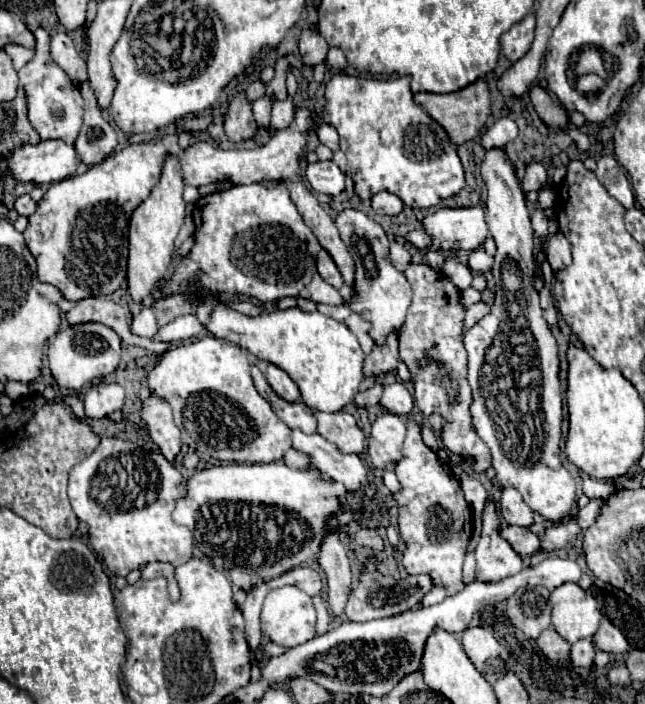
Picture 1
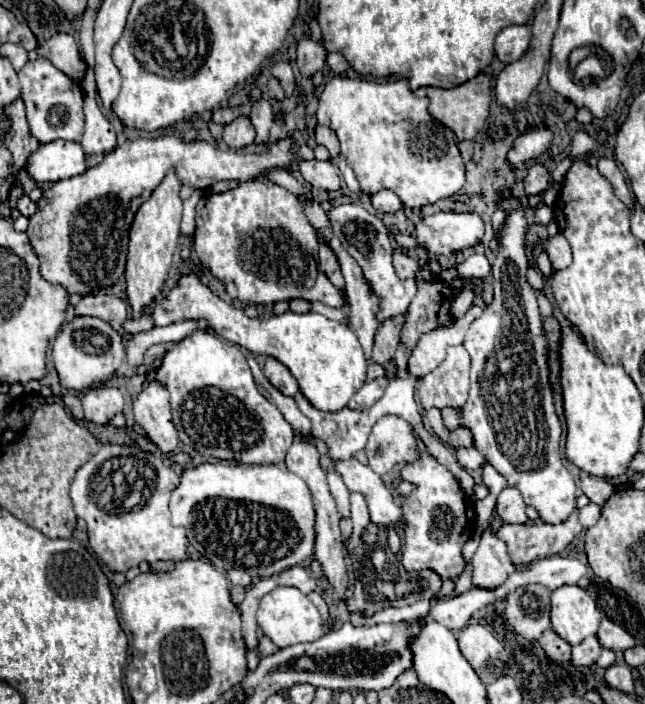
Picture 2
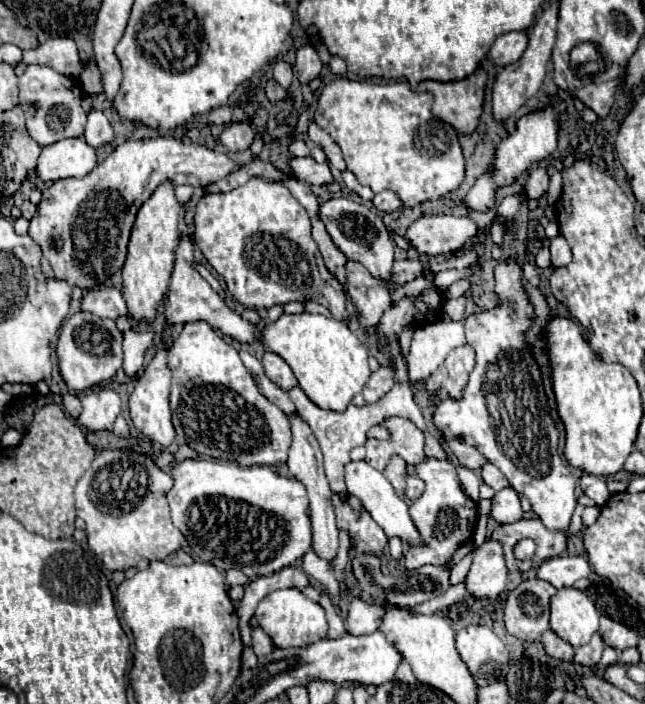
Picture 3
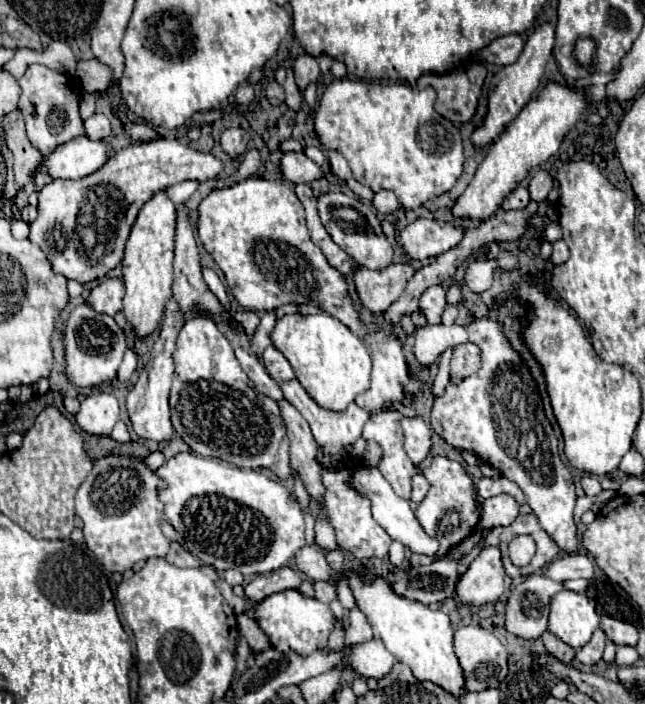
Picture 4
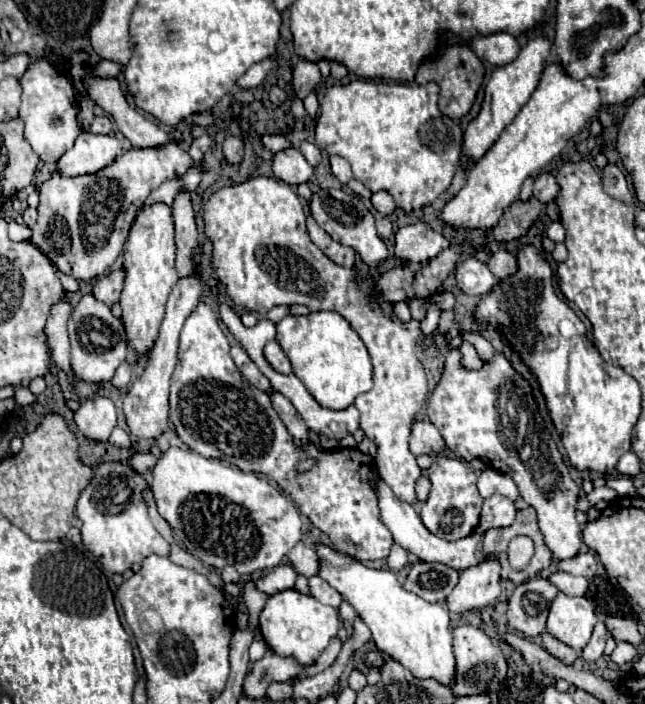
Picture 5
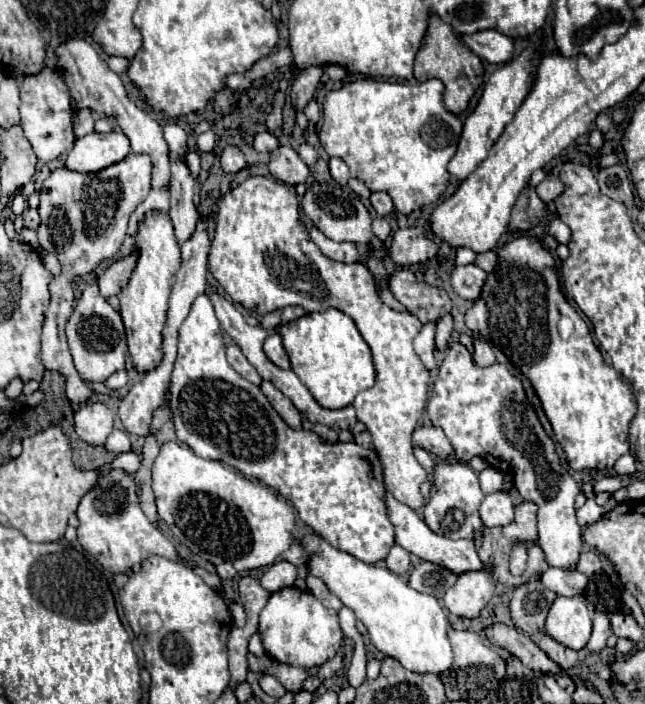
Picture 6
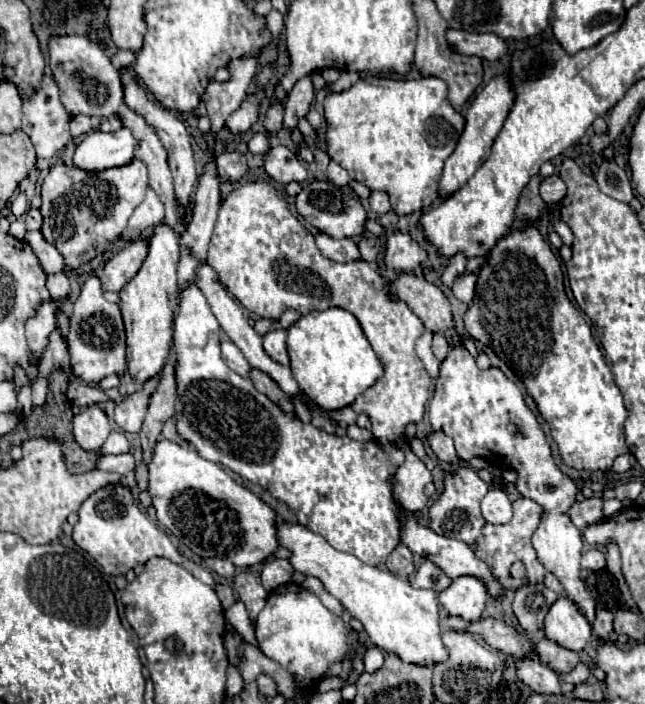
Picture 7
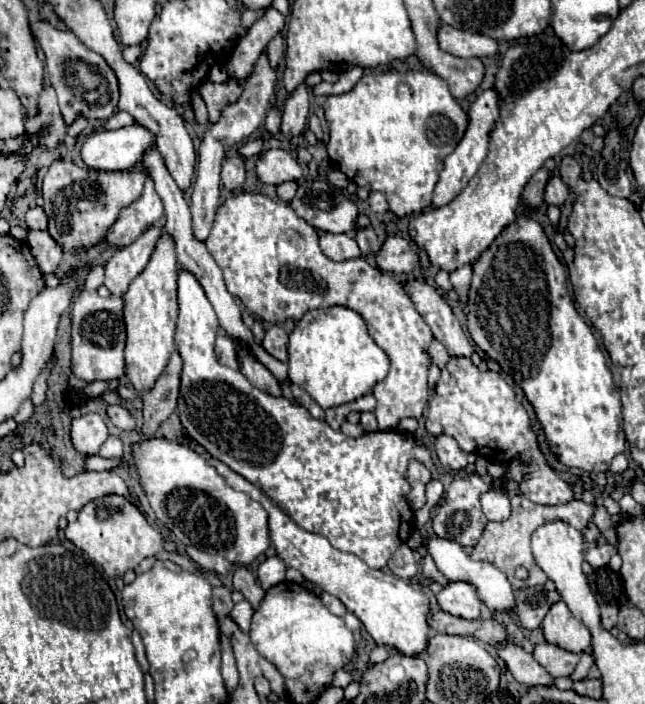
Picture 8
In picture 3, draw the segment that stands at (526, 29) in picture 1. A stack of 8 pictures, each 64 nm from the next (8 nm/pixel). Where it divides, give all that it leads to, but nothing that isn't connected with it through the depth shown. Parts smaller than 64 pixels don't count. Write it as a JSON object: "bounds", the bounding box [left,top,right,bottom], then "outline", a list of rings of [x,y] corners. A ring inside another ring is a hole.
{"bounds":[488,32,528,66],"outline":[[[508,32],[496,38],[492,48],[488,50],[488,58],[498,66],[506,66],[516,62],[526,46],[528,46],[526,32]]]}

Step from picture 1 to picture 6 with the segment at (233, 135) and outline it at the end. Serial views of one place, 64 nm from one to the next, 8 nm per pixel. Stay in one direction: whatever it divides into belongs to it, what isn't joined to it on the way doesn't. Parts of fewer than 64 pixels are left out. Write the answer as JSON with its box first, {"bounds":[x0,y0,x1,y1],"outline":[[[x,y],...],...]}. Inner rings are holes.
{"bounds":[220,146,246,174],"outline":[[[236,146],[224,148],[224,152],[220,156],[220,168],[222,168],[222,172],[228,172],[228,174],[236,174],[242,168],[246,168],[246,158],[240,152],[240,148],[236,148]]]}

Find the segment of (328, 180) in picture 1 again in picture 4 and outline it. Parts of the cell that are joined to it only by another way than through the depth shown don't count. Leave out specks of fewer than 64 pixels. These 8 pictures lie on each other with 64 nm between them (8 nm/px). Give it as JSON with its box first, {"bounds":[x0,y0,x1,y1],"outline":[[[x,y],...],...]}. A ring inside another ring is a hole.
{"bounds":[280,152,322,184],"outline":[[[286,152],[280,158],[280,172],[282,178],[300,184],[300,182],[314,182],[322,176],[322,168],[316,166],[304,152]]]}

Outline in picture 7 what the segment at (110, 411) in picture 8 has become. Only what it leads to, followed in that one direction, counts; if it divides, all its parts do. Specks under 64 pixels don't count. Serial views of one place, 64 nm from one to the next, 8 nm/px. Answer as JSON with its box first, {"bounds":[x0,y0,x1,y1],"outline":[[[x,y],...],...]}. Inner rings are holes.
{"bounds":[114,378,158,432],"outline":[[[152,378],[144,384],[142,392],[134,392],[128,396],[122,404],[114,406],[114,422],[124,430],[124,432],[140,432],[142,422],[144,422],[144,412],[148,408],[148,396],[156,390],[158,378]]]}

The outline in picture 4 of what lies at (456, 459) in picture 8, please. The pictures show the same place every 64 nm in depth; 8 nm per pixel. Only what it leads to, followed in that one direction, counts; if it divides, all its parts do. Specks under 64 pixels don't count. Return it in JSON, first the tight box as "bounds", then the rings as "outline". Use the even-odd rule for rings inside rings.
{"bounds":[404,418,432,464],"outline":[[[422,418],[404,420],[404,450],[414,464],[420,464],[432,448],[432,428]]]}

